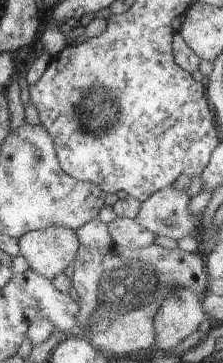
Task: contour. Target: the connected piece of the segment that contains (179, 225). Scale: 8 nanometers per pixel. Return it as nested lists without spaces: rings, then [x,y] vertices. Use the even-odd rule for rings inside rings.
[[[167,186],[141,203],[135,220],[154,235],[164,235],[175,240],[188,234],[197,235],[198,217],[193,216],[188,209],[191,199],[186,189]]]

